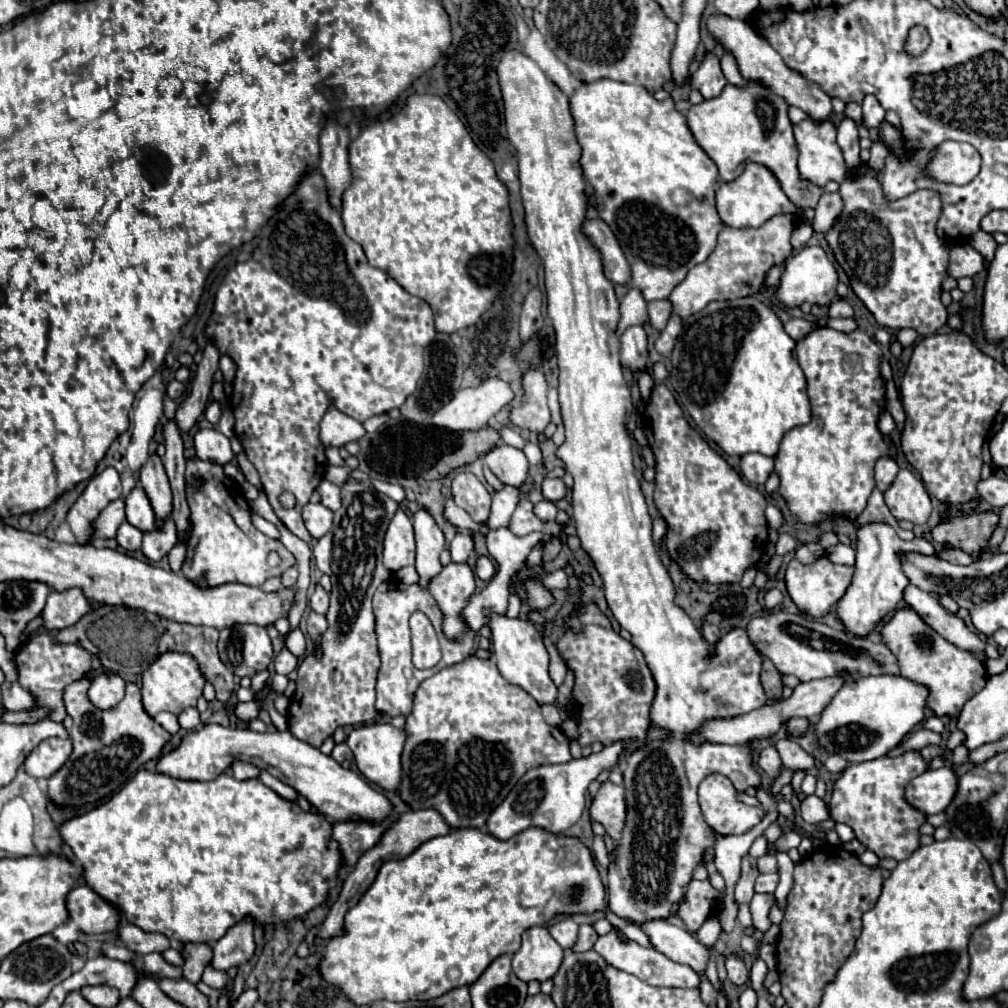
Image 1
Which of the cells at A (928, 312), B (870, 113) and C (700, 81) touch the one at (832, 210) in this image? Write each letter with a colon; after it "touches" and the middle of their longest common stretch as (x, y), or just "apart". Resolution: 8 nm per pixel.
A: touches (838, 214)
B: apart
C: apart

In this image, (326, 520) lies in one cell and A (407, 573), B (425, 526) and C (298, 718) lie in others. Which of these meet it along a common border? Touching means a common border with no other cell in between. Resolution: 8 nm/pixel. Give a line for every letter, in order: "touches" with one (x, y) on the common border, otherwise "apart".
A: apart
B: apart
C: touches (330, 530)

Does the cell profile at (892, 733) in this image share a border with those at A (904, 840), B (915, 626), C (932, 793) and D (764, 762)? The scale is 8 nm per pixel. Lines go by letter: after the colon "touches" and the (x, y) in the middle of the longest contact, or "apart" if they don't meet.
A: touches (868, 760)
B: touches (920, 685)
C: apart
D: apart

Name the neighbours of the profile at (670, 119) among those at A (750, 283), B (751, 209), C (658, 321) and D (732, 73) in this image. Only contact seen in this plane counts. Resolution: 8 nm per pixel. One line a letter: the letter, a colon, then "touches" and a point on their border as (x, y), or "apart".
A: touches (698, 263)
B: touches (715, 206)
C: touches (657, 299)
D: apart

